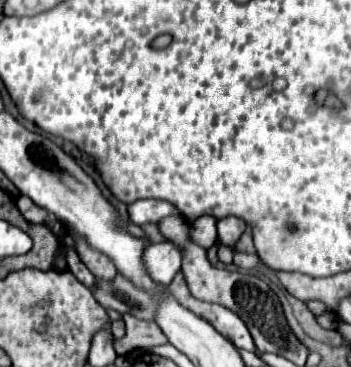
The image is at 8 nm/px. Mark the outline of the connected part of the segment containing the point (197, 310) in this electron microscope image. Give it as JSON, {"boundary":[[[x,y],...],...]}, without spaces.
{"boundary":[[[177,273],[177,277],[173,279],[173,283],[167,289],[179,299],[179,303],[183,303],[183,307],[191,309],[195,315],[209,321],[225,339],[235,343],[235,347],[255,351],[253,337],[251,337],[247,325],[243,323],[243,319],[237,313],[229,311],[227,307],[221,307],[217,303],[205,303],[205,301],[199,301],[195,297],[191,297],[187,287],[185,287],[185,281],[183,281],[181,273]]]}

